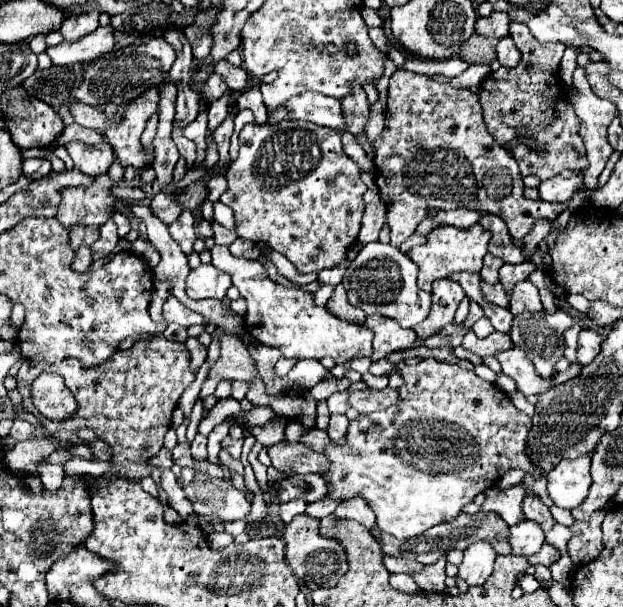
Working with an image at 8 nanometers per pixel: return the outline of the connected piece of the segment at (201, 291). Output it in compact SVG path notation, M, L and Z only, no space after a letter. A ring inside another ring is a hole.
M200 264L196 270L190 270L186 278L186 294L190 298L218 298L226 296L226 290L232 286L230 276L216 270L212 264Z

